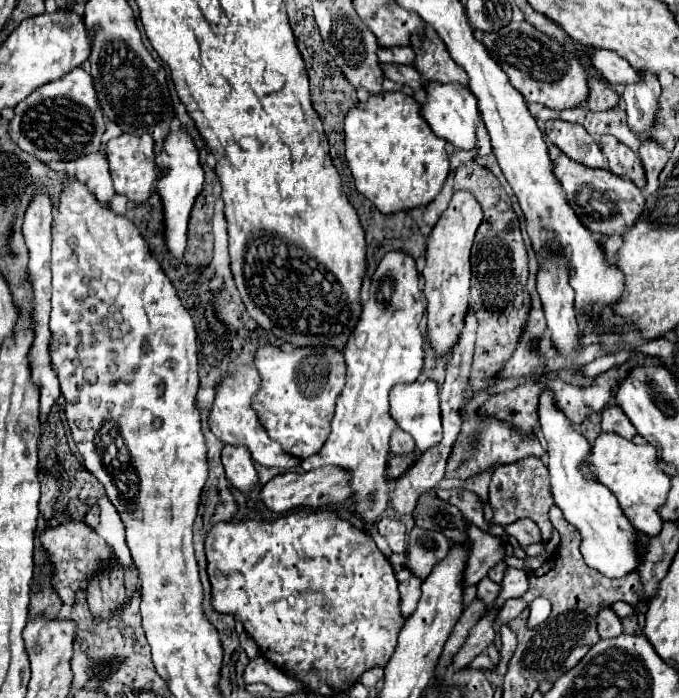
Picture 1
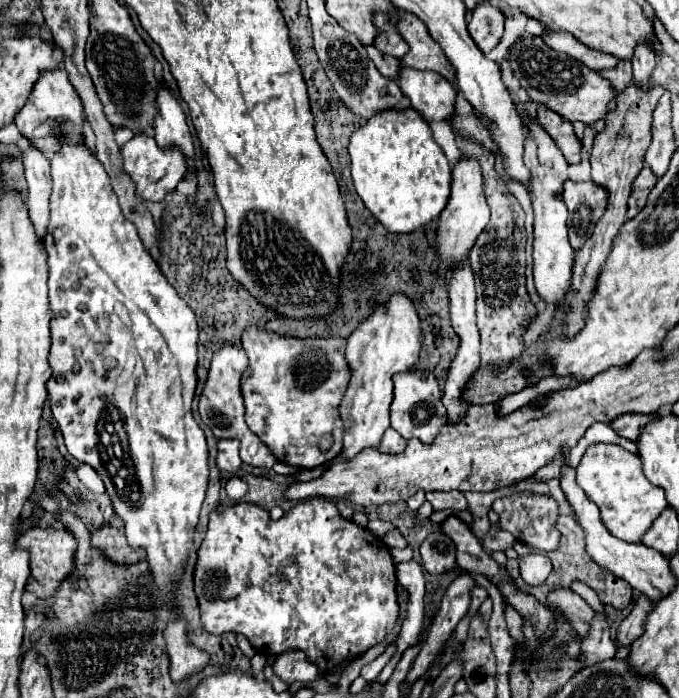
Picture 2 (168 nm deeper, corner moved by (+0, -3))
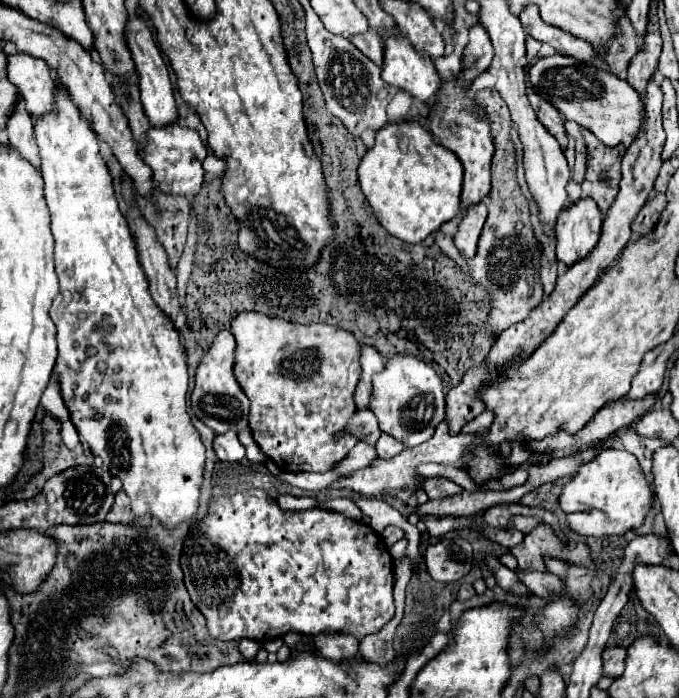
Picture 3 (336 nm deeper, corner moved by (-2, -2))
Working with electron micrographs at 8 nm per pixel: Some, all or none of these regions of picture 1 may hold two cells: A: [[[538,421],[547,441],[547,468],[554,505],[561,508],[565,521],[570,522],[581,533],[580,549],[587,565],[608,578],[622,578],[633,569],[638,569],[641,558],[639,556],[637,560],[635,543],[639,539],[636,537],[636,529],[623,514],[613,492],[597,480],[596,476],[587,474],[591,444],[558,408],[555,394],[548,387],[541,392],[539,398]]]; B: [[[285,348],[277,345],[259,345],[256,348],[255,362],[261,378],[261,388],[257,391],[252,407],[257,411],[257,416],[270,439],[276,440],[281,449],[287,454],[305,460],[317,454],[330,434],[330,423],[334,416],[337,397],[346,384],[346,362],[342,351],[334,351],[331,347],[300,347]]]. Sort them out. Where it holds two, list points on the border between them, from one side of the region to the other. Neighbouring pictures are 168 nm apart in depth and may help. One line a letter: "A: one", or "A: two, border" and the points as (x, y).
A: one
B: one

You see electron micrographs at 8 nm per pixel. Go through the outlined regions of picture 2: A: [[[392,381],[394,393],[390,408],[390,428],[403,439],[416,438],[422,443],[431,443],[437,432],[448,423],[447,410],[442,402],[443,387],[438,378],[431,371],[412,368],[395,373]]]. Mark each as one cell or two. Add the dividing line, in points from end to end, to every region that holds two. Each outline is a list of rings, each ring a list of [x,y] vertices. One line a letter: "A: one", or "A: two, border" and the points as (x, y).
A: one

